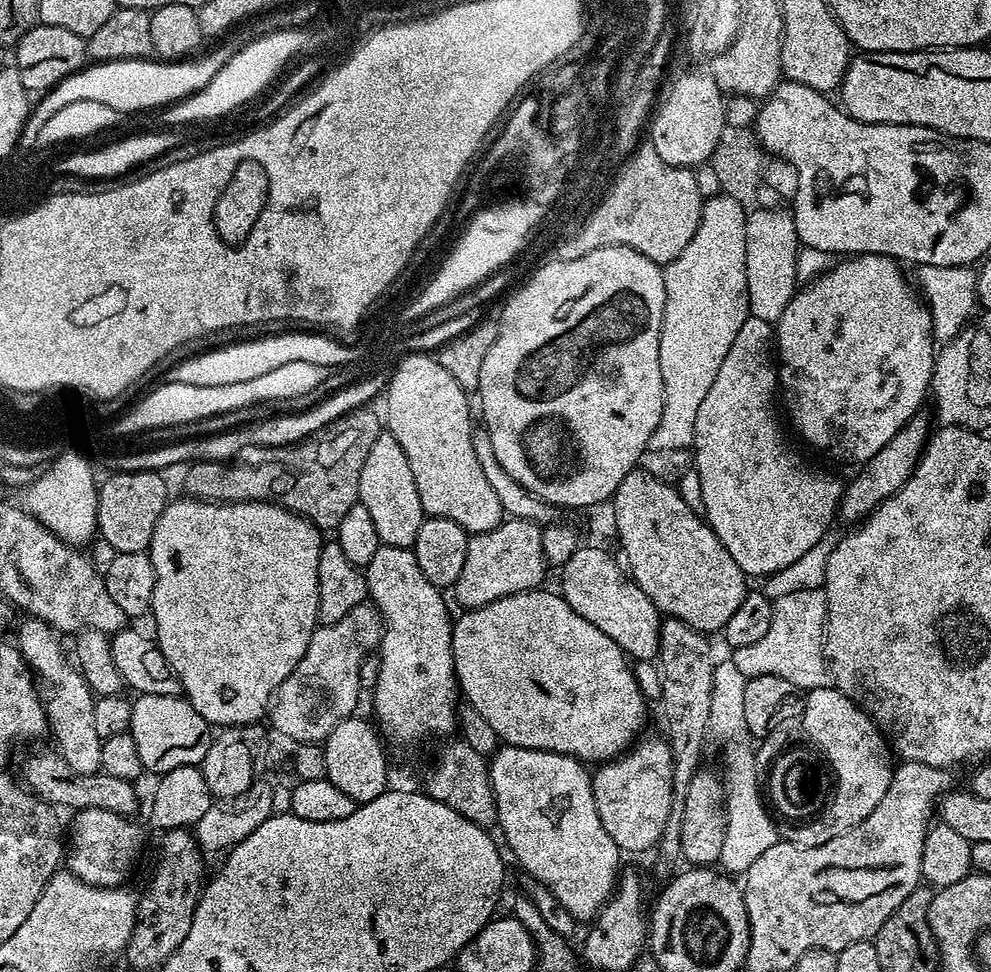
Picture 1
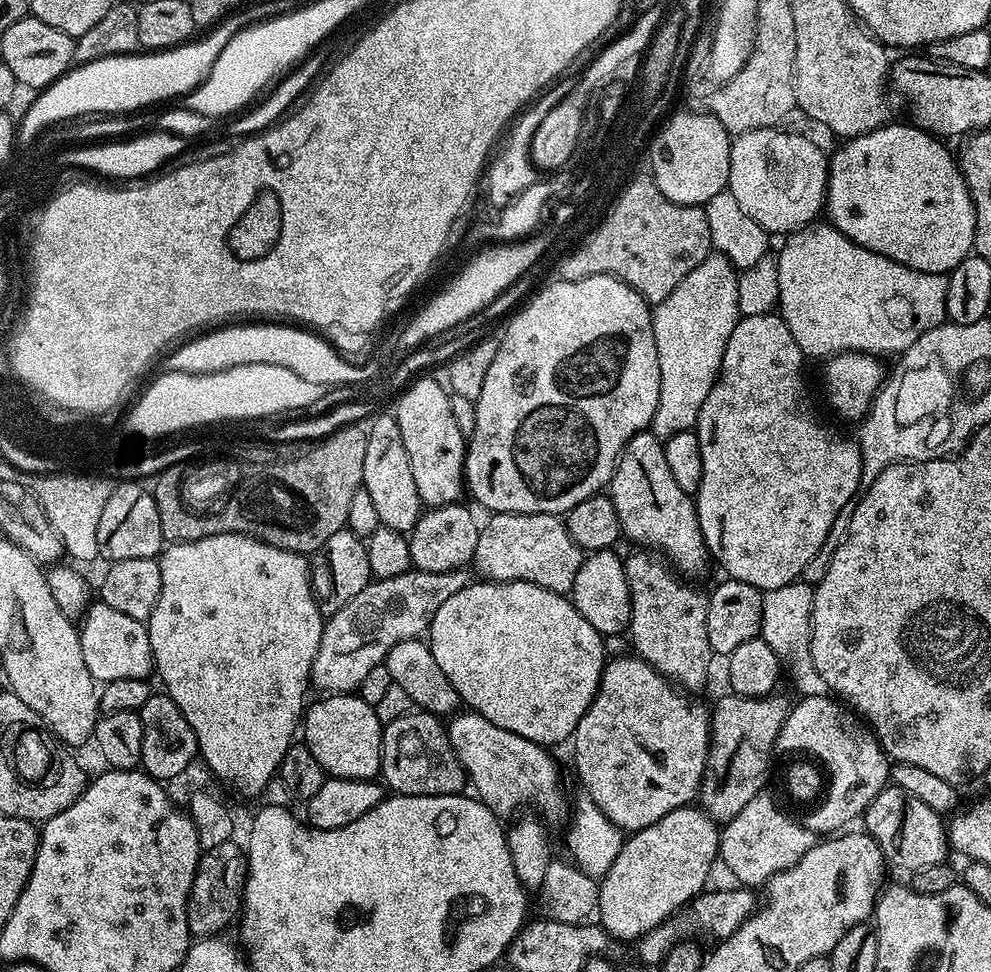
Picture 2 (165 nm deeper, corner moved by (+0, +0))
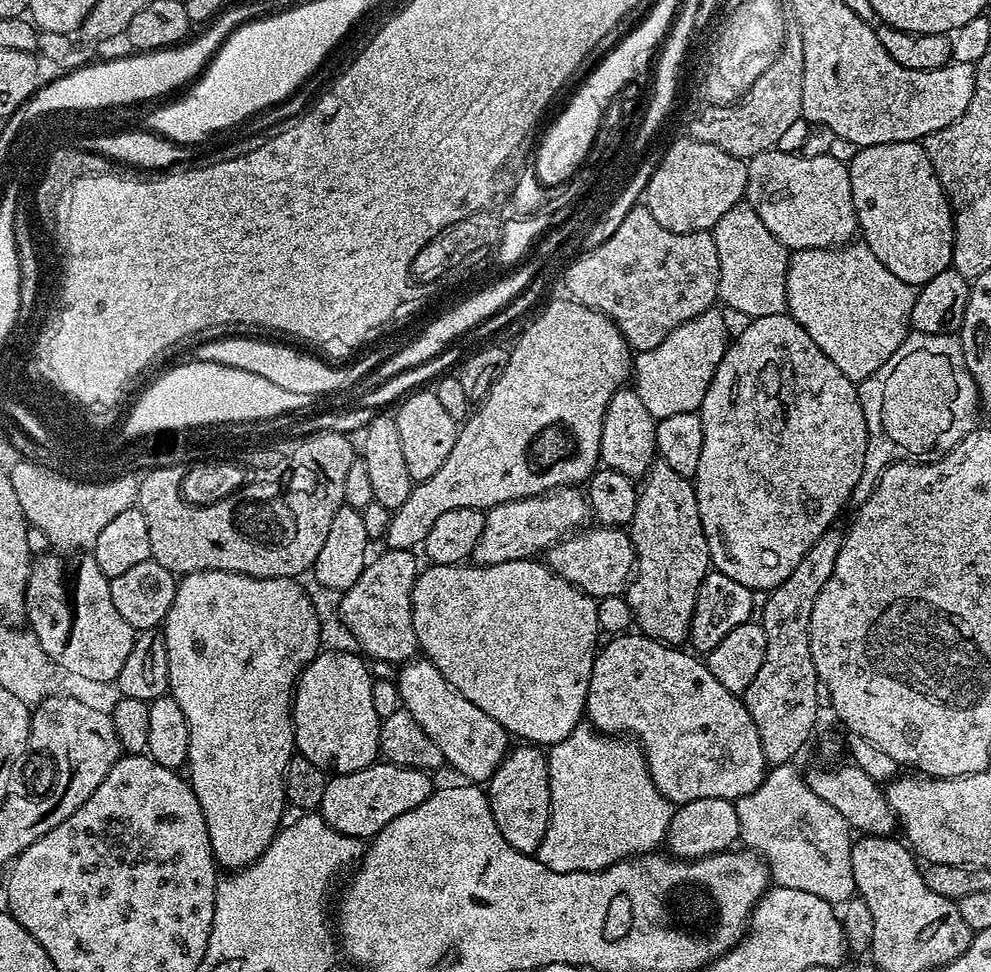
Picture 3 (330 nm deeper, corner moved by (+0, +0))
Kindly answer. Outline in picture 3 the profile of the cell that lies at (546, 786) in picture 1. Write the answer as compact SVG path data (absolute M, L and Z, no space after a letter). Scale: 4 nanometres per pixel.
M413 658L399 669L400 676L395 677L400 691L403 711L408 712L422 726L424 733L440 748L447 767L461 772L468 782L487 782L504 761L505 752L509 751L509 733L486 710L478 710L470 698L462 698L439 670L426 658Z

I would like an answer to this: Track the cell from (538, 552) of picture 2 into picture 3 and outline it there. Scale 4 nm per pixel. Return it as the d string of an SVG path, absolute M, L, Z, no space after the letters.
M588 526L557 542L546 553L546 563L554 574L570 582L587 596L603 598L621 595L636 566L632 537L624 528Z

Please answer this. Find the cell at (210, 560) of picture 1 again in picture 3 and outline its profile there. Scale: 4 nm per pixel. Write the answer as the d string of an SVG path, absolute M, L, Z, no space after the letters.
M202 570L189 572L179 577L174 594L174 602L166 614L162 625L166 658L170 662L168 675L168 692L182 706L182 714L186 714L186 726L190 730L190 746L188 747L187 775L194 794L198 798L198 806L202 806L202 814L206 818L208 837L212 847L212 855L216 863L224 870L239 870L252 864L270 846L280 828L279 819L286 803L284 799L284 775L290 758L294 755L294 737L292 734L292 702L296 691L296 681L300 679L300 671L321 651L320 616L312 605L304 588L292 578L254 578L222 570Z

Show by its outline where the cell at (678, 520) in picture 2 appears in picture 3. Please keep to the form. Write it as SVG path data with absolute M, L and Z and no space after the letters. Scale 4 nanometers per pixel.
M635 387L619 388L610 398L610 406L606 406L606 414L602 418L602 436L600 438L600 459L603 467L618 470L618 474L626 474L631 480L639 481L646 473L656 455L656 419L646 410L642 398L638 398Z

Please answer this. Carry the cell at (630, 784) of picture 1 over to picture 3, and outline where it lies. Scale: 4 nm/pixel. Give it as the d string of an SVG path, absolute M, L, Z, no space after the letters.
M628 630L623 634L613 635L609 640L612 641L605 648L603 645L597 651L595 660L592 661L590 686L586 698L587 723L601 733L627 734L629 737L635 738L640 748L643 749L654 786L673 806L694 802L698 798L722 798L735 802L740 796L748 795L751 791L758 789L765 777L766 761L762 754L758 726L754 726L754 718L750 718L750 710L746 710L743 699L737 693L726 690L726 686L722 686L722 682L718 682L718 678L714 678L714 674L710 674L707 663L699 655L693 654L683 647L663 644L636 630Z

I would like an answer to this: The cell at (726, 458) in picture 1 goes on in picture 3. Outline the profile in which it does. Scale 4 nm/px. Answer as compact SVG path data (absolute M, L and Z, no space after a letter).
M783 311L749 319L745 324L748 325L737 336L735 333L734 339L729 343L722 362L718 362L718 370L710 382L710 390L706 390L706 398L702 398L699 411L702 418L702 459L698 462L694 483L698 514L702 518L702 530L706 534L711 567L726 574L726 578L734 578L734 582L742 582L742 586L747 588L771 590L790 578L790 570L794 570L794 566L802 562L806 550L810 550L810 546L818 542L823 532L837 523L836 515L843 510L844 504L846 508L851 501L852 491L854 486L858 486L858 478L862 478L866 462L868 431L857 385L834 366L793 316Z

